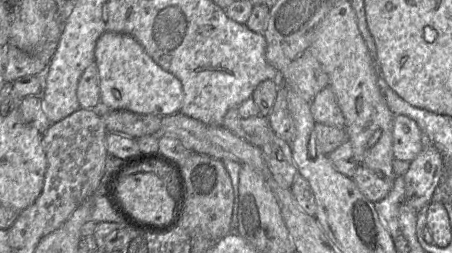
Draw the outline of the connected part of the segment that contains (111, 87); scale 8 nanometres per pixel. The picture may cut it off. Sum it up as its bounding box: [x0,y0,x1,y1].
[94,32,184,116]

